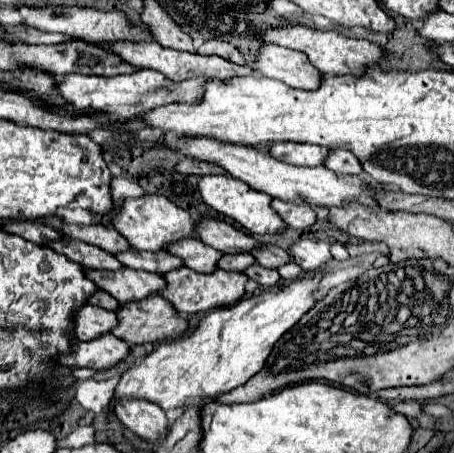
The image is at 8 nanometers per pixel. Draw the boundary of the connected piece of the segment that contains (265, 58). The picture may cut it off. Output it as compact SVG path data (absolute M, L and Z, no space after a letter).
M263 45L255 57L253 69L265 77L277 79L293 89L317 89L321 83L321 73L309 65L303 53L281 49L279 45Z

